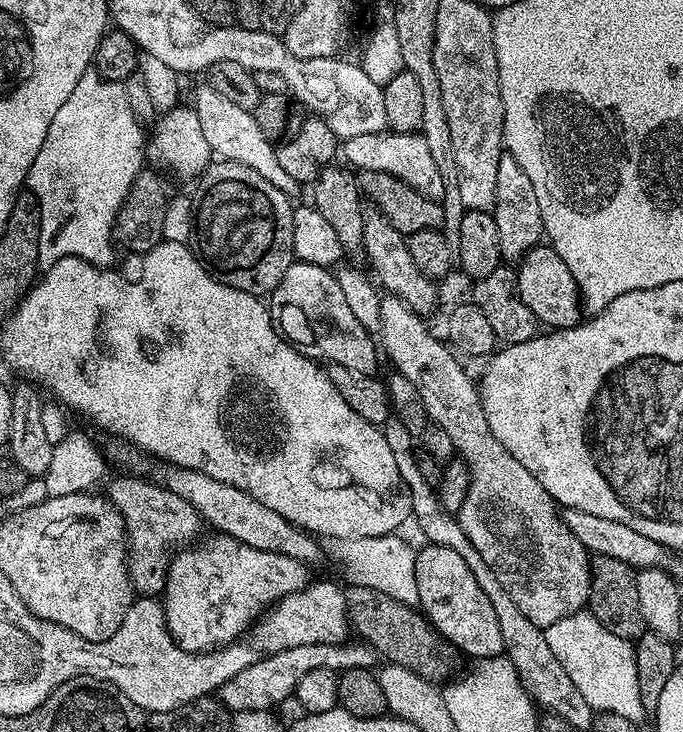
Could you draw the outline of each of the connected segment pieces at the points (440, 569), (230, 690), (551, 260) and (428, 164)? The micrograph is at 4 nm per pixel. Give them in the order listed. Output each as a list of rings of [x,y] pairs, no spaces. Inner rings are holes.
[[[425,543],[423,547],[416,554],[414,578],[418,582],[418,604],[429,624],[447,643],[449,640],[471,658],[501,655],[504,646],[497,615],[465,559],[446,546]]]
[[[352,643],[303,644],[290,650],[282,650],[273,656],[265,656],[250,667],[242,669],[232,680],[227,680],[218,690],[218,699],[233,714],[250,710],[272,710],[282,702],[282,698],[295,693],[298,682],[302,682],[302,677],[310,674],[310,670],[325,668],[339,674],[351,668],[371,669],[372,663],[378,660],[377,652],[366,643]]]
[[[541,242],[518,261],[514,272],[514,291],[536,316],[541,325],[549,324],[549,329],[575,328],[581,323],[582,301],[580,289],[570,274],[570,266],[547,243]]]
[[[385,130],[374,134],[358,134],[354,138],[343,141],[342,156],[349,160],[347,163],[353,169],[360,172],[374,170],[382,174],[394,174],[394,178],[406,182],[423,196],[429,196],[431,200],[443,201],[444,199],[442,174],[438,174],[438,165],[434,162],[434,157],[430,155],[426,138],[420,132]]]

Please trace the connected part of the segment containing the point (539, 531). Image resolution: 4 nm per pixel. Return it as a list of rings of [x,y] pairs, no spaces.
[[[385,295],[380,304],[381,328],[378,336],[382,341],[383,355],[385,352],[392,359],[399,375],[414,384],[424,403],[427,419],[435,427],[446,430],[450,442],[454,442],[459,459],[468,464],[469,489],[458,513],[462,530],[530,622],[546,630],[554,622],[581,611],[589,603],[591,590],[592,566],[588,549],[564,525],[556,501],[550,494],[546,494],[542,482],[538,482],[538,478],[534,478],[534,474],[530,474],[530,470],[526,470],[526,466],[522,466],[522,462],[518,462],[518,458],[514,458],[510,450],[498,442],[498,438],[494,438],[482,410],[477,381],[468,377],[461,361],[455,360],[457,357],[453,349],[443,339],[440,341],[438,337],[431,336],[424,325],[427,323],[409,310],[398,297]]]

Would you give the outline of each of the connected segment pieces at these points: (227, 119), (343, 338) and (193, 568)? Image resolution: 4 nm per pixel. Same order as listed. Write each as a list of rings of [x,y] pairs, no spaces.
[[[211,86],[197,90],[194,109],[198,114],[206,141],[219,159],[233,160],[242,166],[250,166],[255,172],[262,174],[266,182],[278,186],[278,190],[289,194],[295,193],[294,190],[297,191],[296,180],[290,178],[290,174],[286,174],[286,169],[278,162],[277,145],[268,140],[266,134],[258,128],[258,122],[254,122],[251,112],[242,110],[242,106],[230,102],[230,98],[224,98]]]
[[[292,263],[282,282],[271,293],[270,300],[273,305],[284,304],[280,308],[280,316],[278,312],[278,328],[284,339],[313,360],[350,366],[350,370],[359,372],[377,371],[377,341],[373,333],[366,331],[362,323],[354,318],[342,294],[342,286],[338,286],[335,275],[329,269],[313,264]]]
[[[212,534],[205,544],[199,544],[173,555],[168,575],[164,578],[162,593],[164,621],[168,632],[172,635],[172,641],[187,652],[214,652],[231,644],[233,640],[239,640],[273,604],[284,596],[301,592],[310,583],[309,565],[298,558],[277,552],[263,552],[251,548],[242,540],[223,534]]]

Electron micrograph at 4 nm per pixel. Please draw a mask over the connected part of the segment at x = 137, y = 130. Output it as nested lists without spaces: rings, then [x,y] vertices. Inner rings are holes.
[[[95,67],[88,68],[86,74],[82,74],[78,86],[74,86],[74,94],[70,94],[70,98],[66,98],[66,102],[62,102],[62,107],[58,109],[58,114],[54,114],[54,122],[50,122],[50,130],[46,130],[46,140],[42,142],[42,150],[38,150],[38,158],[34,158],[34,166],[30,166],[28,171],[27,187],[36,195],[36,200],[40,203],[41,269],[47,270],[50,266],[54,266],[54,262],[58,262],[67,256],[77,256],[97,266],[111,265],[116,215],[120,213],[120,208],[124,205],[124,199],[128,196],[130,186],[136,180],[136,177],[140,175],[146,164],[146,132],[143,132],[143,130],[145,129],[140,121],[136,120],[134,110],[131,109],[125,85],[123,83],[115,84],[109,80],[103,80],[96,73]]]

